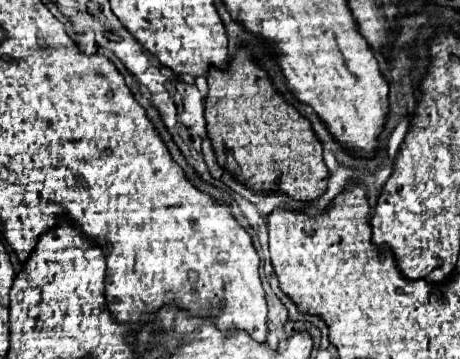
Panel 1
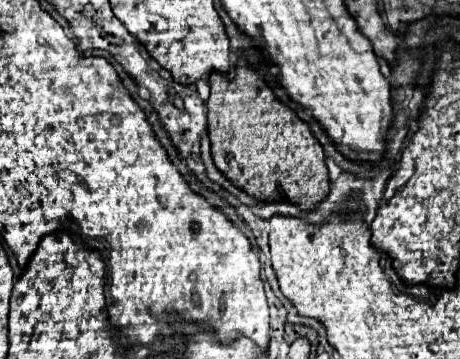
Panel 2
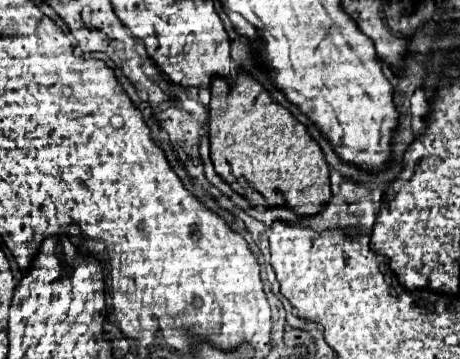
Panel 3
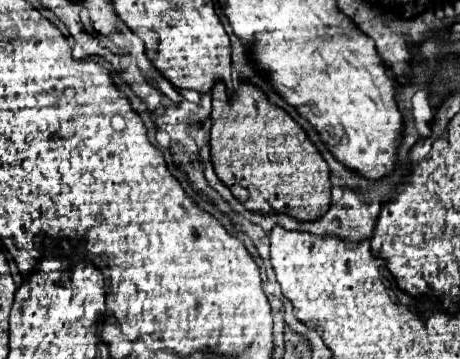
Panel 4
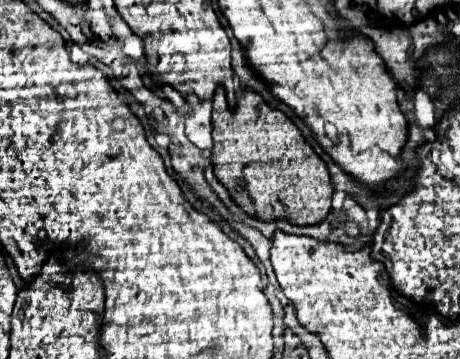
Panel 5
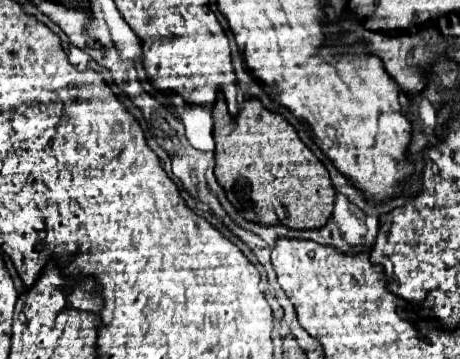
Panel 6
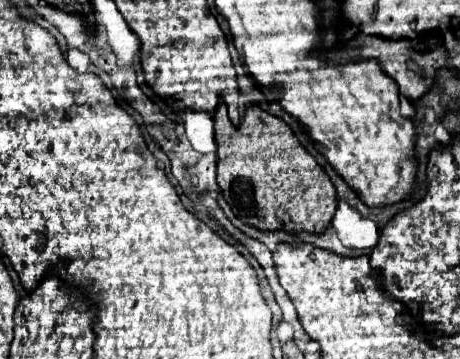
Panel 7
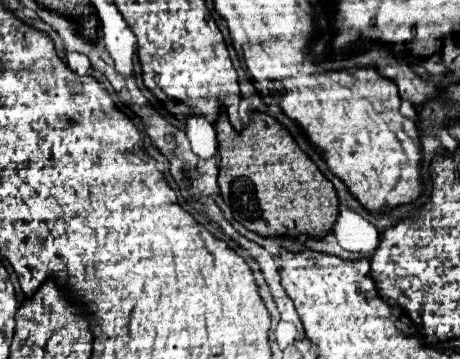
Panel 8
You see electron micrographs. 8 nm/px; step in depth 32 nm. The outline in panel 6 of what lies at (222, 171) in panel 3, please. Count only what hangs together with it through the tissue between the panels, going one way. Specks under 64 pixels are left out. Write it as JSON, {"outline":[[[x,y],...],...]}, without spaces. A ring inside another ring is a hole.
{"outline":[[[220,92],[212,108],[212,118],[214,118],[214,142],[216,142],[214,174],[220,186],[226,190],[228,200],[246,220],[254,220],[260,224],[282,222],[290,228],[320,228],[326,224],[328,216],[332,214],[336,194],[328,170],[314,156],[314,152],[300,140],[296,128],[282,114],[270,112],[268,108],[262,106],[260,98],[250,96],[240,104],[240,112],[236,116],[230,116],[224,94]]]}

